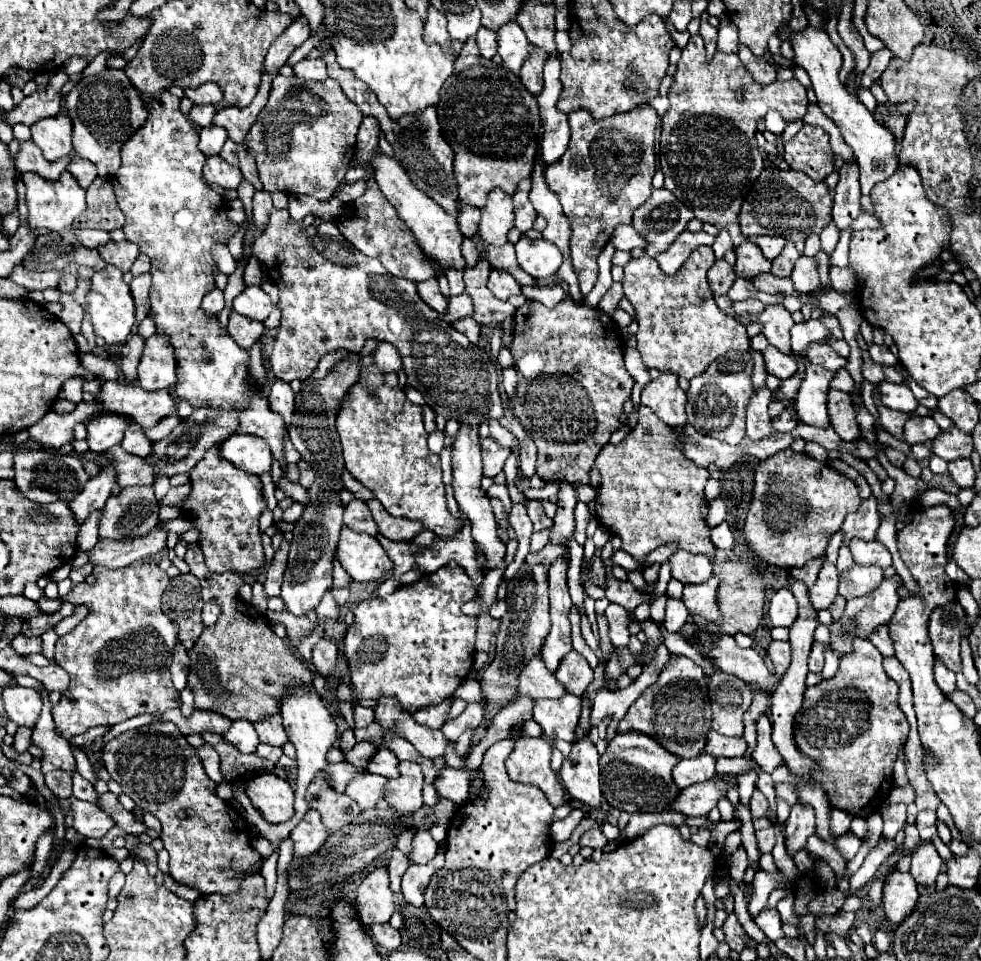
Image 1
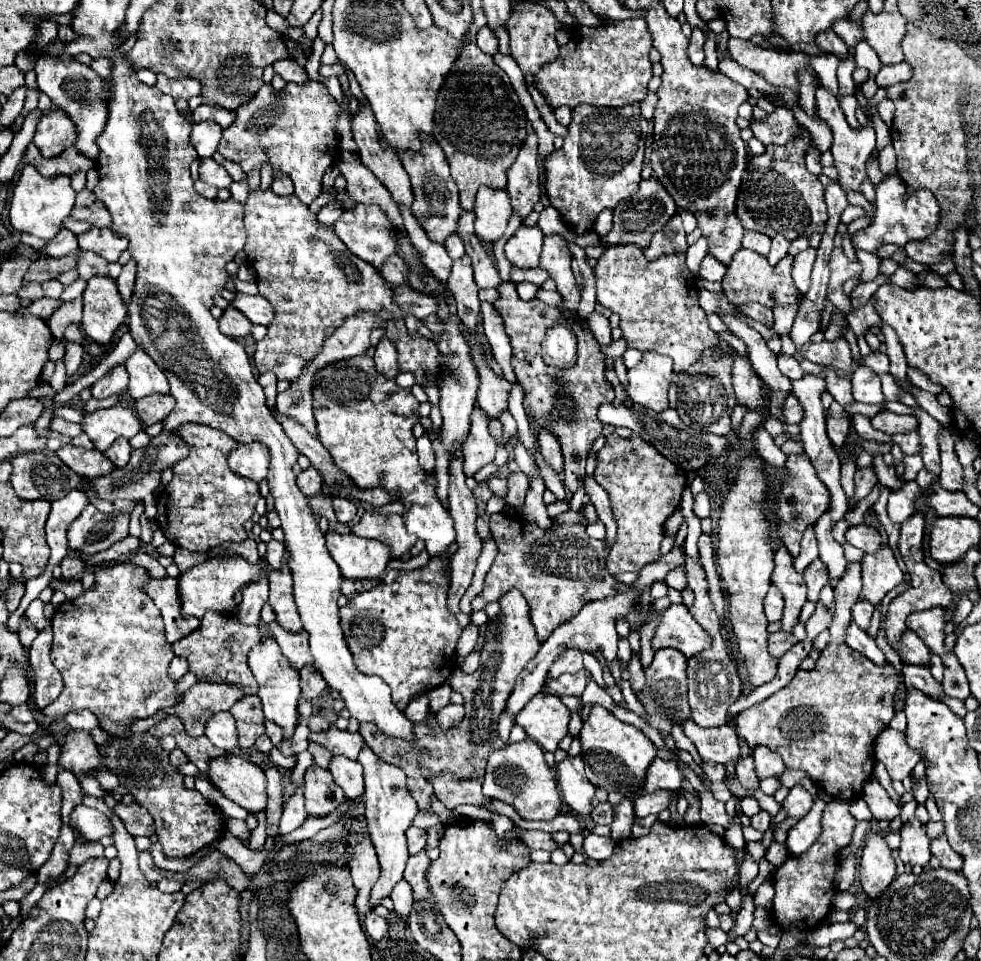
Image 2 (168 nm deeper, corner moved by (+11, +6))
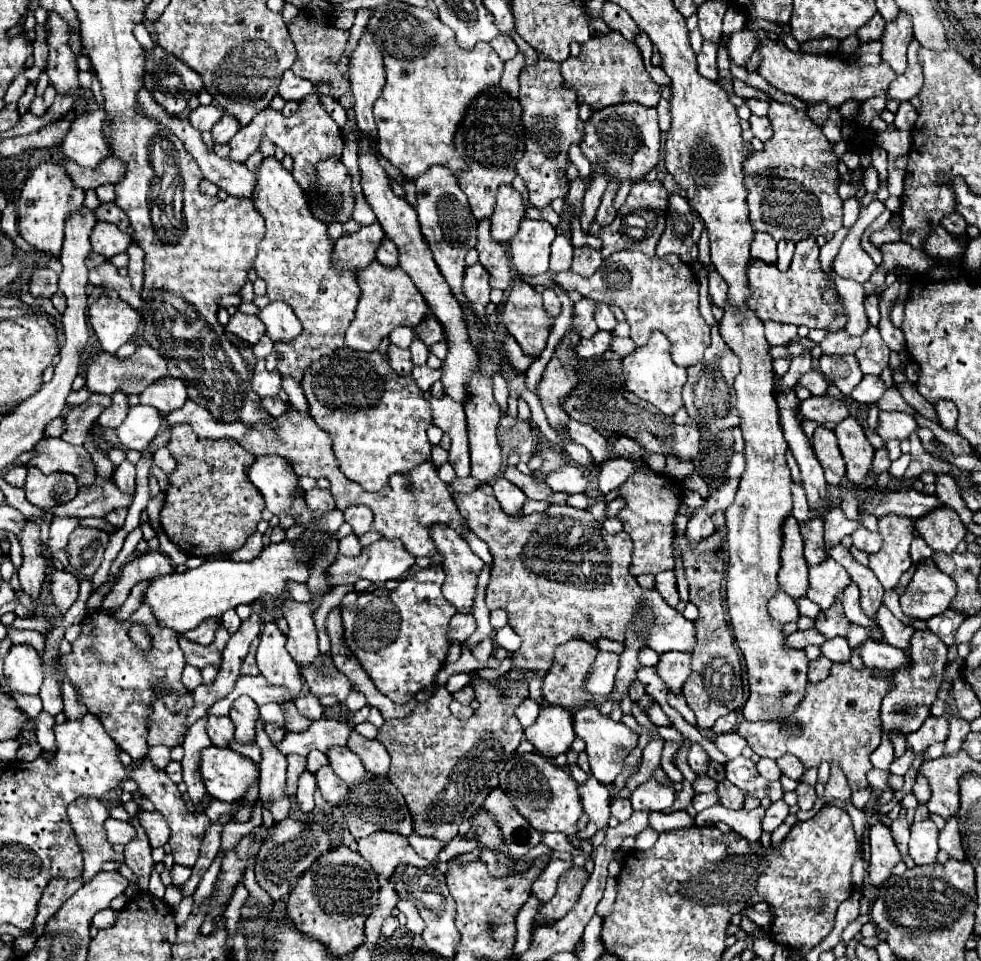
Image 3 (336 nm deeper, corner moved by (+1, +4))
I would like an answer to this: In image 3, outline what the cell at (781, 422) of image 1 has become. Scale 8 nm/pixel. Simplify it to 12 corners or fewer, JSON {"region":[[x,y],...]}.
{"region":[[832,395],[800,403],[804,419],[840,423],[850,415],[846,403]]}

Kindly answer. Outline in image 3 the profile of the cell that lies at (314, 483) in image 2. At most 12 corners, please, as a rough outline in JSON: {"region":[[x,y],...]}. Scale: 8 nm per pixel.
{"region":[[314,487],[306,491],[308,509],[322,517],[334,509],[330,491]]}

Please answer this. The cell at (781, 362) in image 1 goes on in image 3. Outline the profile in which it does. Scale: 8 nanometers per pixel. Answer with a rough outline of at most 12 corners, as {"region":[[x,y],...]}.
{"region":[[818,371],[802,375],[798,383],[814,397],[828,393],[830,381]]}

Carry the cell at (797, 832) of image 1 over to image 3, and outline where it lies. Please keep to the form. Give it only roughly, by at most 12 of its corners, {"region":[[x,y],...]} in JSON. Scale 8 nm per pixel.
{"region":[[800,781],[798,807],[812,809],[816,801],[814,787]]}

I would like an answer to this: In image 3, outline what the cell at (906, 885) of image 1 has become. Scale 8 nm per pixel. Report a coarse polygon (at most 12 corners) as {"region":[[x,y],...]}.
{"region":[[888,823],[868,825],[870,881],[882,885],[900,851]]}

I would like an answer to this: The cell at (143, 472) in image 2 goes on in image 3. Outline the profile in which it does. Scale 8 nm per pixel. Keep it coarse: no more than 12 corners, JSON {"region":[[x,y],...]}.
{"region":[[114,481],[80,487],[68,503],[52,509],[54,517],[106,517],[130,507]]}

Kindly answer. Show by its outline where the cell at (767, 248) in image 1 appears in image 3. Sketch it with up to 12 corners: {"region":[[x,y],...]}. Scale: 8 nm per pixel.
{"region":[[756,233],[752,259],[776,263],[776,241]]}

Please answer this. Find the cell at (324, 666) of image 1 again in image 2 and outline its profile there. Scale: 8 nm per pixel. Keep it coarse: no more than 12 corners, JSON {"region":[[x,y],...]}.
{"region":[[300,671],[304,699],[314,699],[326,689],[320,671]]}

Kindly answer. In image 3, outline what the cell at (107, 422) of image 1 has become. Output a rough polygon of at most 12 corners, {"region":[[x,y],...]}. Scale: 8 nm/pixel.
{"region":[[130,407],[118,427],[122,449],[144,451],[162,427],[158,409]]}

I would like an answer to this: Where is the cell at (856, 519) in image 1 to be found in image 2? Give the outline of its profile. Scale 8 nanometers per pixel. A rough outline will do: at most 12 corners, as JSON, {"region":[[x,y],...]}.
{"region":[[872,467],[856,469],[854,495],[848,505],[854,507],[876,485]]}

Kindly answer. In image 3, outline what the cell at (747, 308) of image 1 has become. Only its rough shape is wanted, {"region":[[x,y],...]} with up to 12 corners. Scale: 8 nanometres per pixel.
{"region":[[766,321],[770,345],[788,345],[798,335],[796,325]]}

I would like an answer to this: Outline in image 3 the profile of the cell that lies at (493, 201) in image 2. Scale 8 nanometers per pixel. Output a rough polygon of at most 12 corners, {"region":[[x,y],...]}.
{"region":[[502,185],[492,237],[508,243],[524,217],[522,195]]}

